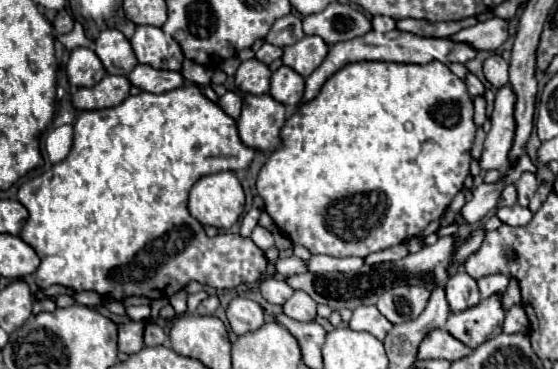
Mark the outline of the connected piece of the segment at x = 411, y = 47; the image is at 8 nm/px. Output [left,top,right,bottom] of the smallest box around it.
[305,30,477,100]

